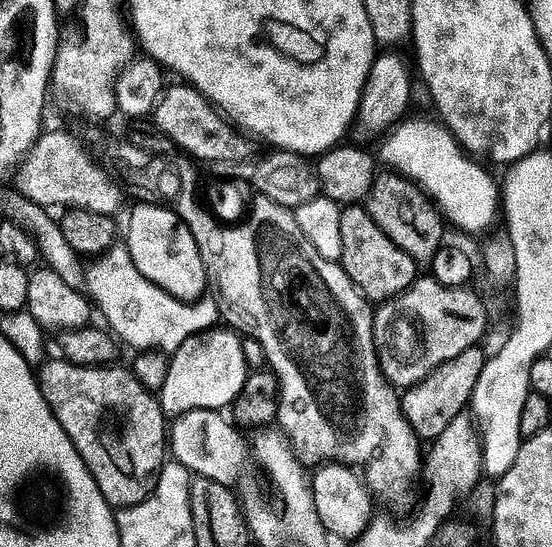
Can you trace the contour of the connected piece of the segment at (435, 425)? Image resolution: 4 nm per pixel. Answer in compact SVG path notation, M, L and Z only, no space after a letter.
M482 347L465 350L460 357L445 362L445 365L438 367L433 375L404 393L403 412L420 439L429 442L435 440L447 430L454 418L470 407L472 394L475 393L481 371L484 370L487 361L487 354L483 351Z

